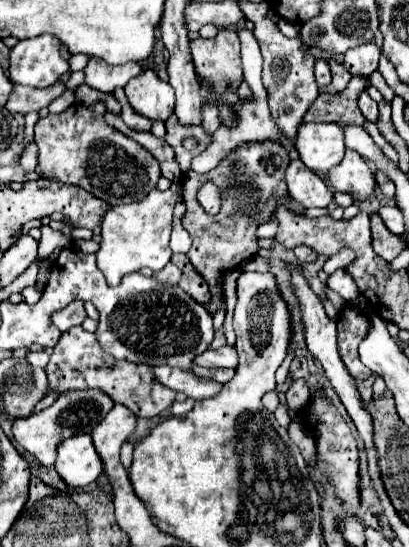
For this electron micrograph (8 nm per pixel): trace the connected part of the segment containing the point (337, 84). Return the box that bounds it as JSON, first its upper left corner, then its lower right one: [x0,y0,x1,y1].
[328,61,352,93]

